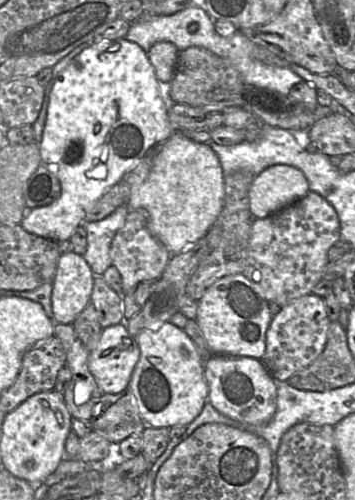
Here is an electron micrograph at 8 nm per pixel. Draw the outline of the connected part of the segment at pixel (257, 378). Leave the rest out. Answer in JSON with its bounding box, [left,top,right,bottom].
[204,355,278,425]

